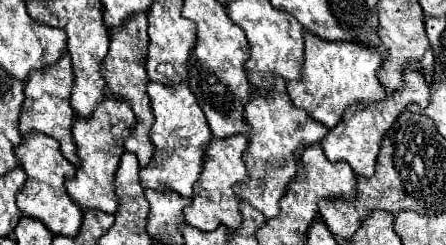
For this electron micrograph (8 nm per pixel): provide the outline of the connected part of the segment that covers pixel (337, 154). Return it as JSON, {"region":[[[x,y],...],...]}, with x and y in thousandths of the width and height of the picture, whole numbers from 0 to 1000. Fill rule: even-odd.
{"region":[[[915,257],[910,290],[906,290],[906,322],[910,322],[910,355],[892,380],[879,380],[870,404],[861,404],[852,420],[825,420],[825,429],[812,420],[816,437],[798,437],[794,461],[789,461],[789,437],[776,445],[771,486],[758,502],[758,518],[740,527],[722,576],[726,624],[740,657],[776,657],[794,690],[794,706],[807,722],[839,714],[857,567],[861,567],[865,535],[883,510],[883,486],[892,486],[892,469],[901,453],[910,453],[910,429],[919,429],[919,420],[937,420],[946,437],[960,437],[960,420],[964,420],[964,355],[955,347],[951,314],[933,290],[933,257]]]}

